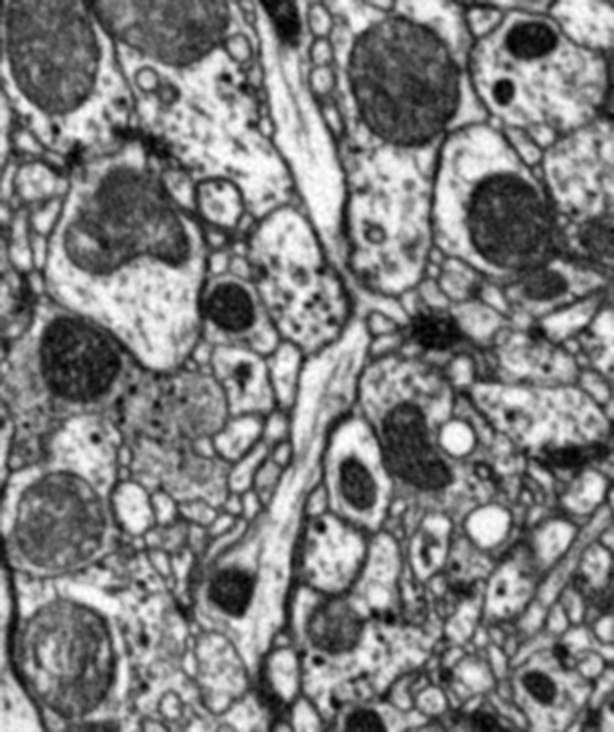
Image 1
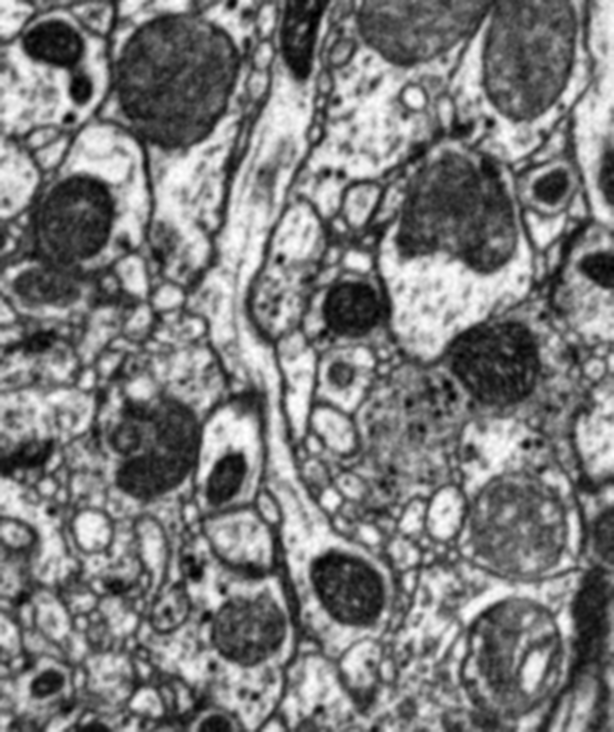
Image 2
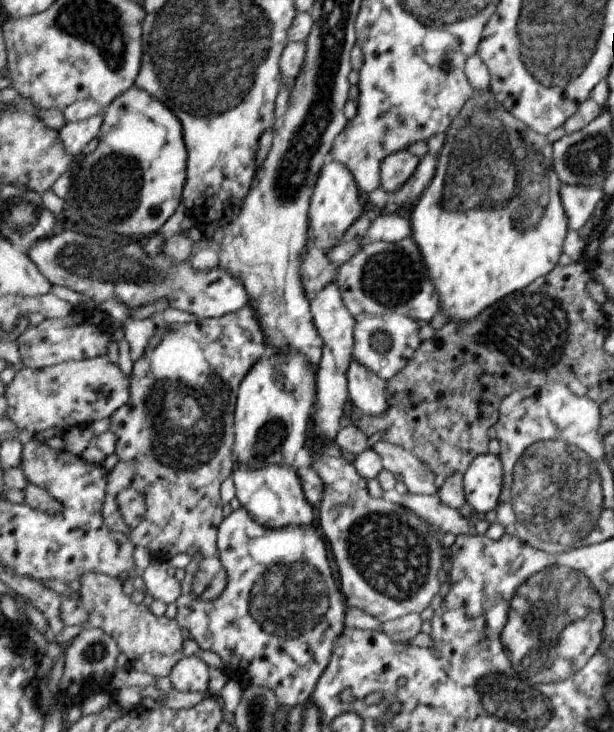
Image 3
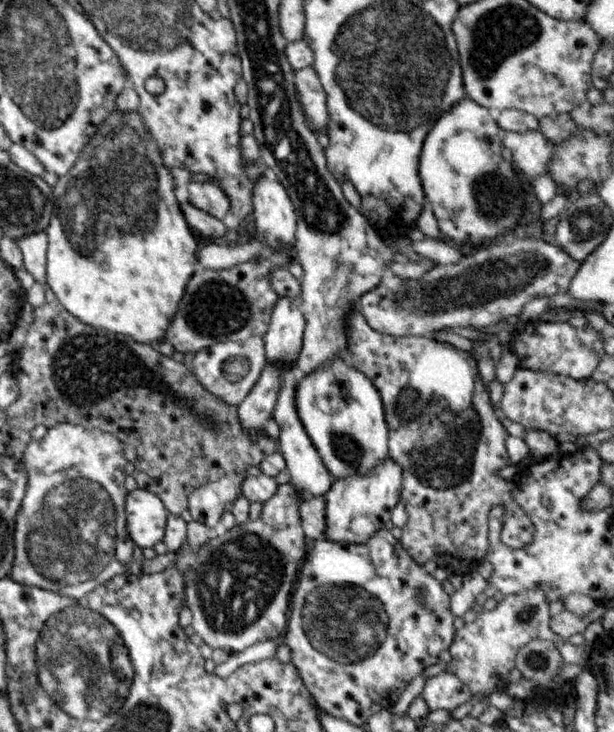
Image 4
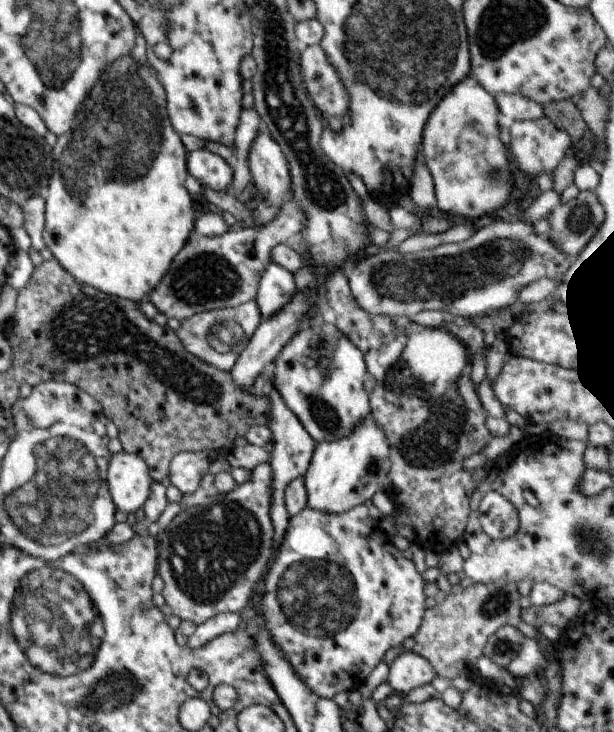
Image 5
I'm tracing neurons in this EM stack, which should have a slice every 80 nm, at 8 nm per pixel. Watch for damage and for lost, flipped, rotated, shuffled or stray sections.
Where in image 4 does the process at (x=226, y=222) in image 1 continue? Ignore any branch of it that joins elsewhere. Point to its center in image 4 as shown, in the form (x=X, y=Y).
(x=209, y=197)

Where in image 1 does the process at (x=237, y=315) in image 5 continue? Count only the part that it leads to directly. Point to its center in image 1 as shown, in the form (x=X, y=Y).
(x=244, y=375)

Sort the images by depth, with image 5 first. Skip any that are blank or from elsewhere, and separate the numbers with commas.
5, 4, 3, 2, 1

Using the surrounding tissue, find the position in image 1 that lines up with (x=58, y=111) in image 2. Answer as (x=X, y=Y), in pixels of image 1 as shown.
(x=520, y=108)

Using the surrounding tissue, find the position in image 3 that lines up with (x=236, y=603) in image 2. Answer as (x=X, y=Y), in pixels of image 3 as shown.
(x=273, y=575)

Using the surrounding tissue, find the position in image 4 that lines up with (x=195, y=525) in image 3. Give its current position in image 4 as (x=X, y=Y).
(x=436, y=543)

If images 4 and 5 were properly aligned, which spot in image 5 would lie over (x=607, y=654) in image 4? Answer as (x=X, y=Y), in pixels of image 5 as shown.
(x=582, y=646)

